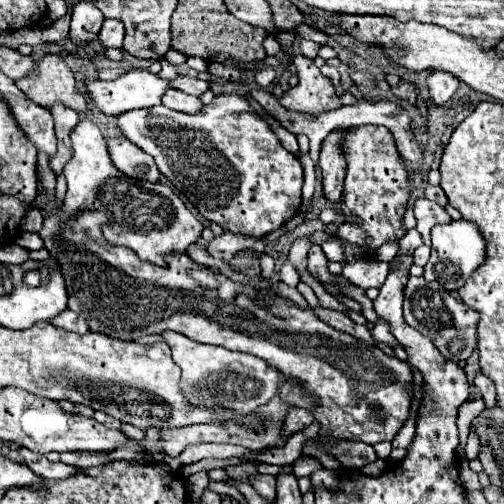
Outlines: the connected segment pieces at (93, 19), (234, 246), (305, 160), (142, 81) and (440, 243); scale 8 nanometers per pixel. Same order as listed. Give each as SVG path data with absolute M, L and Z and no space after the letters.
M79 1L73 9L69 39L77 45L89 45L97 39L103 25L103 13L89 1Z
M225 231L221 237L215 237L209 245L207 251L221 261L229 261L235 253L243 249L253 249L255 253L263 253L267 245L267 239L255 239L255 237L245 237L245 235L233 235Z
M309 154L299 156L304 171L304 184L302 187L302 204L307 205L313 198L316 182L316 168Z
M133 69L109 81L87 79L85 87L101 113L117 117L133 109L159 105L163 93L169 89L169 83L149 71Z
M465 219L451 221L445 225L435 225L433 231L433 245L431 245L431 259L425 265L425 279L427 281L439 281L449 293L455 293L465 279L479 269L479 265L485 261L485 237L475 227L475 223L469 223Z

